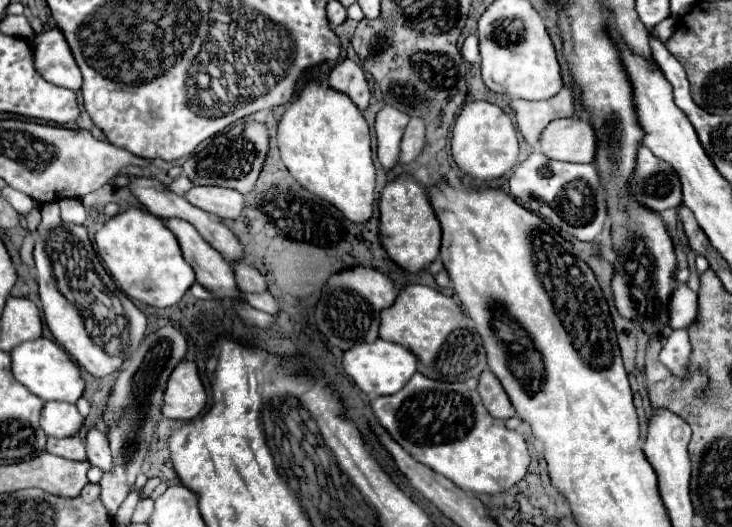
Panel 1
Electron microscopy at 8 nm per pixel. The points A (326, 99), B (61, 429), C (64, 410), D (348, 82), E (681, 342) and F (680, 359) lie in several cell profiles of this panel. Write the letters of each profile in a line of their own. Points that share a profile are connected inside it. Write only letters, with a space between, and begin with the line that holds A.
A
B C
D
E F

